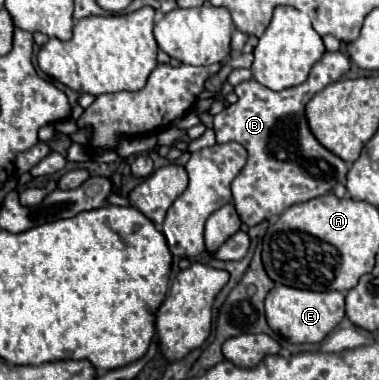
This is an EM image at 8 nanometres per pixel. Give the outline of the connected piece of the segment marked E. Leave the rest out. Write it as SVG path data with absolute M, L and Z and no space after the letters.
M278 286L266 296L266 318L274 332L280 332L294 344L312 342L318 344L326 338L326 334L336 328L344 318L344 294L336 290L328 292L312 292L298 290L290 286Z

